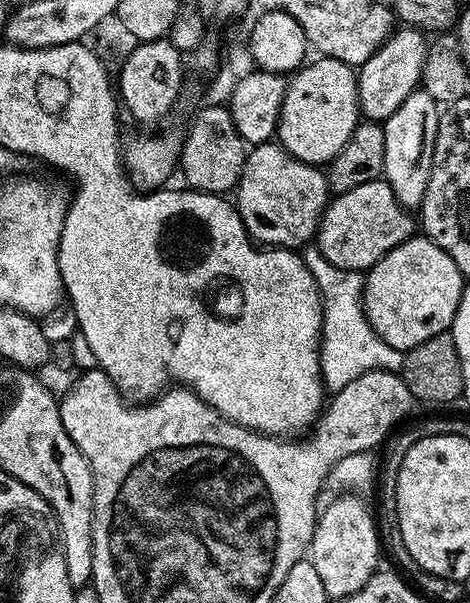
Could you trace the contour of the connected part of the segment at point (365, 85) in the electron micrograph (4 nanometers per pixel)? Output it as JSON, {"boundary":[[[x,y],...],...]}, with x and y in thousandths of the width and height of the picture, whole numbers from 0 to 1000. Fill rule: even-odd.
{"boundary":[[[866,41],[836,50],[817,73],[783,100],[762,111],[757,128],[757,146],[762,148],[762,167],[766,169],[766,187],[777,199],[815,201],[872,161],[872,154],[894,144],[898,128],[898,108],[906,108],[906,88],[911,86],[913,66],[904,53]]]}

